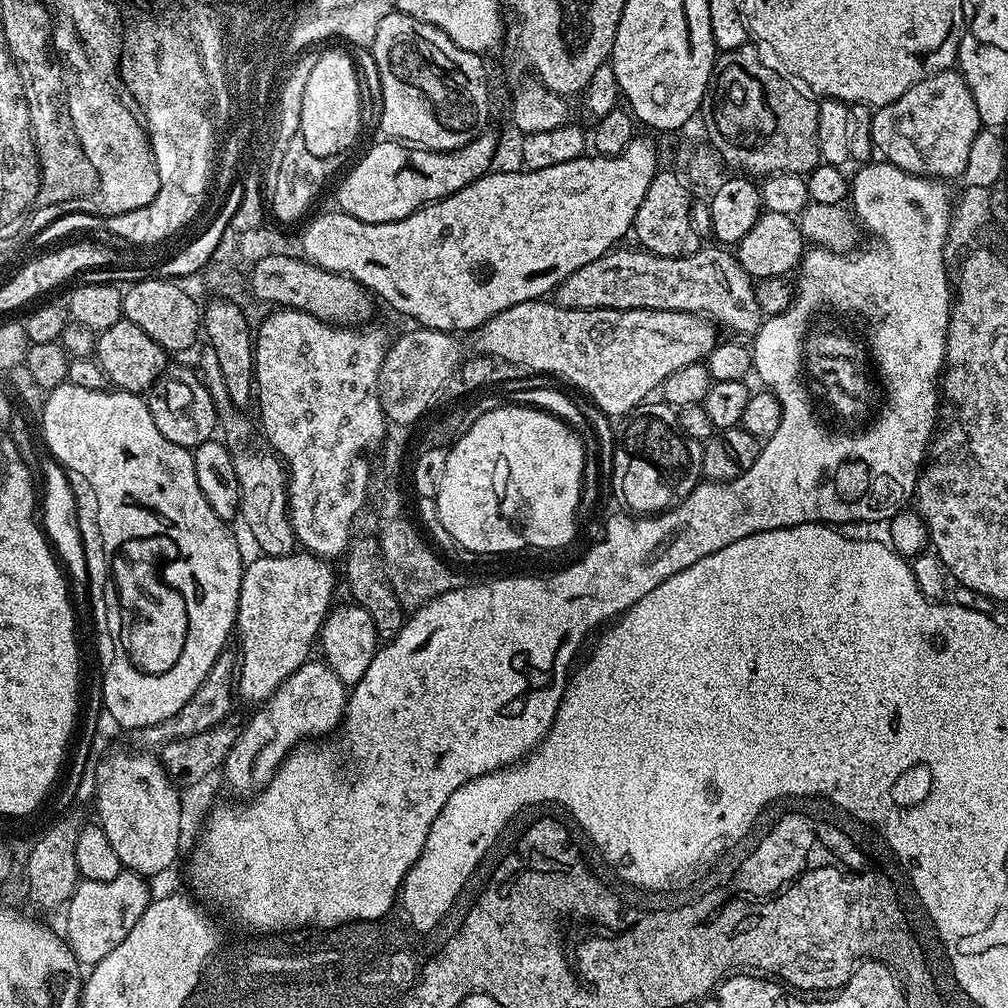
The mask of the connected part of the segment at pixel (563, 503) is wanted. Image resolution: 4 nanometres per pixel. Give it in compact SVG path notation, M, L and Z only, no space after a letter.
M490 408L488 414L482 415L472 425L463 429L464 433L451 445L446 470L442 474L442 486L435 499L439 527L448 531L448 536L456 544L461 544L468 552L481 552L484 556L496 556L499 552L520 552L523 548L560 548L576 536L576 520L580 506L580 491L583 482L583 466L586 449L575 431L567 426L559 415L547 416L536 408Z

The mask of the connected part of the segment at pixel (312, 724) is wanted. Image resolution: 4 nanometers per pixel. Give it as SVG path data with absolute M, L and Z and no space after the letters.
M309 658L290 678L283 680L274 690L274 694L263 704L255 709L256 712L240 729L240 736L234 742L228 757L224 759L222 773L224 780L242 798L251 797L253 794L262 792L266 785L274 778L274 774L280 769L280 763L286 759L297 744L311 741L313 738L324 738L335 733L344 718L344 707L348 705L349 689L334 674L334 670L323 659Z

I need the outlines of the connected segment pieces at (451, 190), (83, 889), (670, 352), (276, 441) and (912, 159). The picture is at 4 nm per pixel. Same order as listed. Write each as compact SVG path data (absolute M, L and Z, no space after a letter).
M485 130L480 133L474 142L462 146L453 152L435 152L433 148L422 148L403 143L399 140L381 139L381 144L376 144L352 169L348 177L340 184L336 192L336 200L339 211L350 214L362 222L390 222L401 220L410 214L414 214L419 208L433 204L436 200L446 198L474 182L478 178L487 176L493 167L492 159L496 156L496 136L492 130Z
M122 870L117 878L110 882L79 881L74 895L68 901L66 911L65 940L75 958L82 966L91 968L106 958L118 943L129 934L134 924L144 914L152 901L149 884L134 872Z
M547 299L531 300L530 302L518 302L518 306L510 306L510 310L502 310L502 314L498 314L481 326L475 329L474 335L471 337L472 344L477 353L487 354L496 358L497 361L505 360L508 364L525 364L529 373L548 372L549 375L561 380L569 380L574 387L580 392L585 392L587 399L593 405L596 405L605 413L608 418L614 416L627 417L634 413L640 405L649 399L648 396L652 391L659 389L663 385L665 378L670 374L674 374L674 370L678 370L682 366L690 366L691 364L701 363L702 358L708 357L713 350L716 349L718 343L717 325L713 324L707 316L695 316L689 312L667 312L666 310L650 310L649 308L631 308L630 310L622 310L621 308L563 308L562 305L555 302L549 302Z
M280 308L279 310L272 310L272 313L261 322L260 328L258 324L254 332L254 347L256 350L256 386L254 392L258 397L258 404L260 400L258 424L268 444L275 449L280 460L286 465L288 518L299 547L318 557L323 553L339 552L340 548L343 548L345 536L348 532L348 522L352 513L359 507L360 499L364 494L365 476L367 476L364 461L365 453L370 444L376 444L376 440L379 440L383 428L381 415L384 410L379 394L379 372L382 370L384 356L388 352L390 337L388 338L388 332L384 328L368 327L372 326L361 328L337 326L329 324L327 320L319 320L317 316L299 312L297 308Z
M959 71L936 72L910 86L894 102L881 104L872 113L872 142L887 163L915 176L963 177L976 135L982 129L974 94Z

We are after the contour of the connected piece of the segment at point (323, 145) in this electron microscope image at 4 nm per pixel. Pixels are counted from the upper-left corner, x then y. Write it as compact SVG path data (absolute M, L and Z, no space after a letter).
M324 52L308 69L304 88L299 89L298 101L302 104L301 124L299 135L302 142L306 142L306 150L310 154L319 156L339 157L339 152L344 152L359 136L362 136L360 124L360 80L356 77L356 68L352 60L344 52Z

